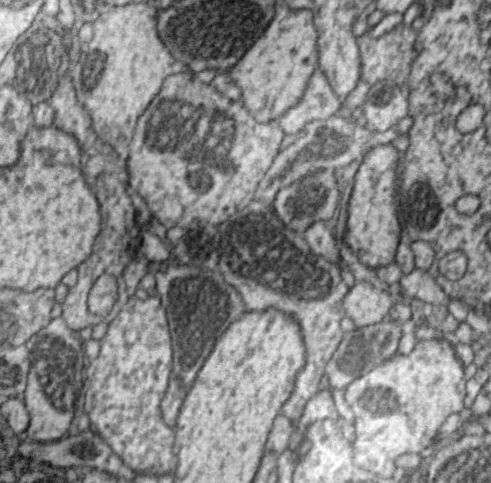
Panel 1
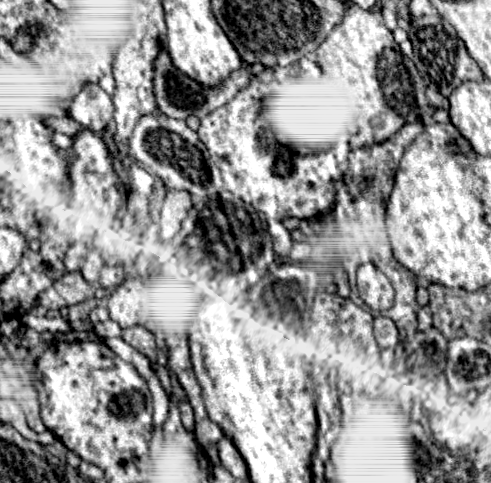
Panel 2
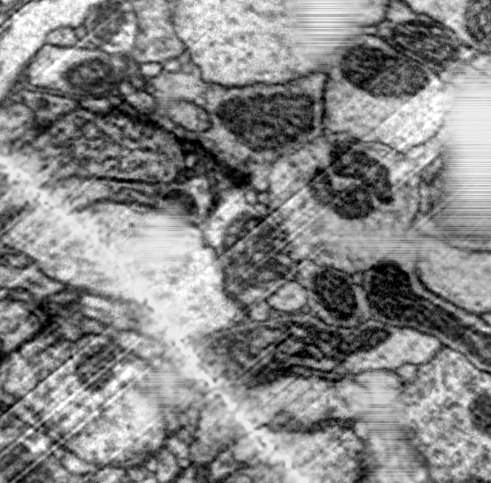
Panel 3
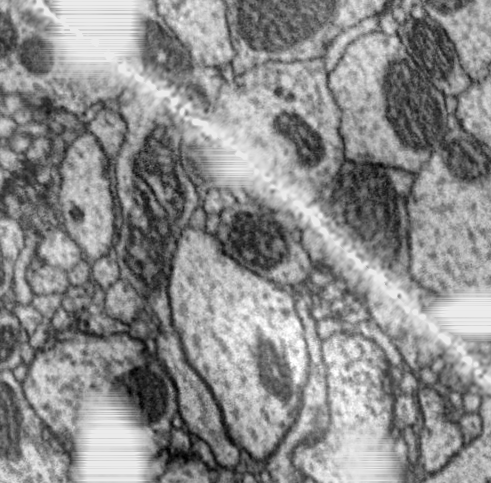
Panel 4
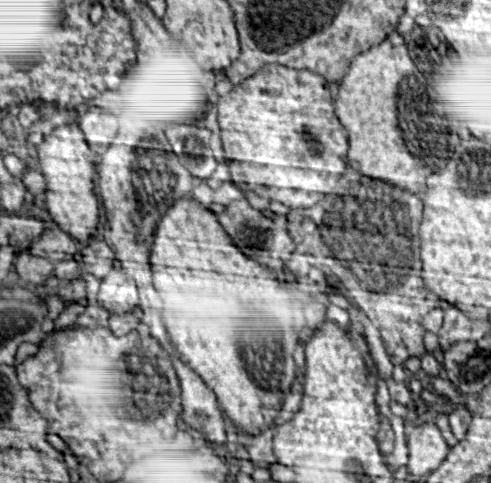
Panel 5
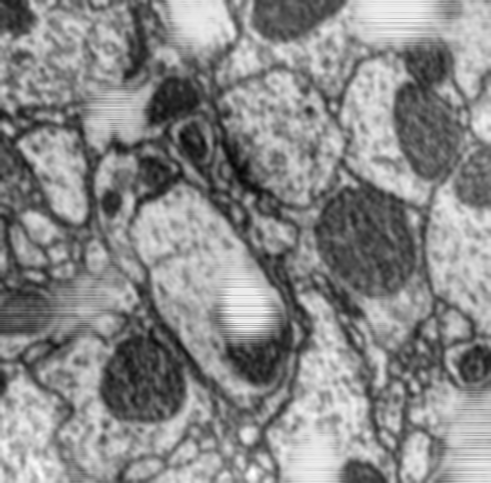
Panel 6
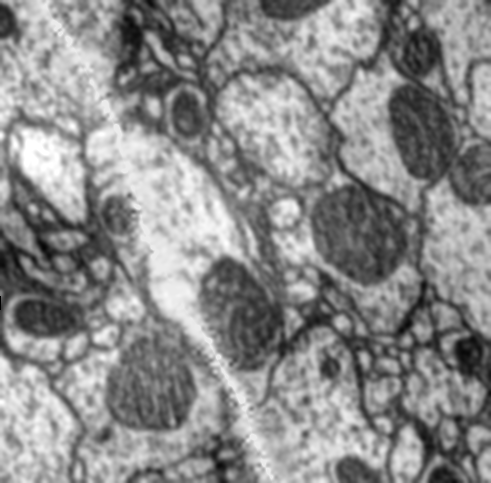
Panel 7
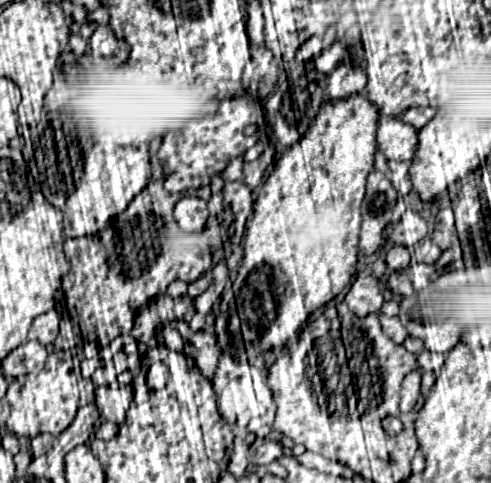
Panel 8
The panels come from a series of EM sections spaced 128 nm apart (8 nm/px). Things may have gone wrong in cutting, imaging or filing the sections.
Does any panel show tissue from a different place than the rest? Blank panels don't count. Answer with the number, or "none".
none

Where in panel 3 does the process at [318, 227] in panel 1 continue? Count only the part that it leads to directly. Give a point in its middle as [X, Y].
[291, 296]

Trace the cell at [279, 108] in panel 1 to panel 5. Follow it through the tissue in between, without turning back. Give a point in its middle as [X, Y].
[197, 12]

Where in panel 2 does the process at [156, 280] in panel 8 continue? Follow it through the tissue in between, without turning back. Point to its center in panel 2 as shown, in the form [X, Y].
[360, 210]

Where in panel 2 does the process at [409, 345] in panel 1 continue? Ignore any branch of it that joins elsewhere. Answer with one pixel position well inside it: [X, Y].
[109, 329]

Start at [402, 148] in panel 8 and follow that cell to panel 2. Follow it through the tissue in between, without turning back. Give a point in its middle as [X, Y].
[92, 108]

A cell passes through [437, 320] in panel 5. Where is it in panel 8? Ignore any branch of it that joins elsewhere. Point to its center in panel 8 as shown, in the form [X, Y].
[68, 336]

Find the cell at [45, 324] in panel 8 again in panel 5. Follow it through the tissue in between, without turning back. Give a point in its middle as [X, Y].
[457, 328]

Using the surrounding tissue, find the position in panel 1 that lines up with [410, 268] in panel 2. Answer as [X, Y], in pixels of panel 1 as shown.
[70, 274]

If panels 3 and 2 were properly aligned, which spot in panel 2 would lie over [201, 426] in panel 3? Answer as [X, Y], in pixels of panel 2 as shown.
[66, 299]

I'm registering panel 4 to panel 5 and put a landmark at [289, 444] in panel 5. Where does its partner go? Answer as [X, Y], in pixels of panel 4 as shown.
[296, 451]

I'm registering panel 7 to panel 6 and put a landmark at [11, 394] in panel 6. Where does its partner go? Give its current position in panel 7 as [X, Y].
[16, 404]

